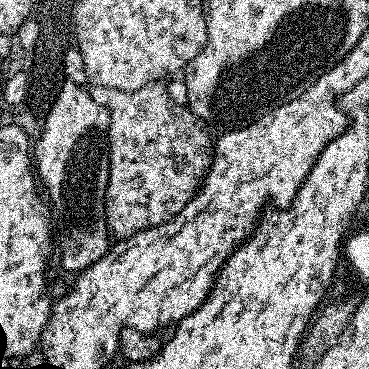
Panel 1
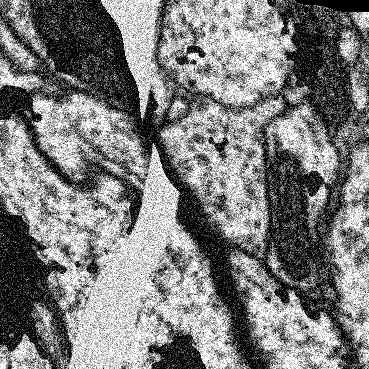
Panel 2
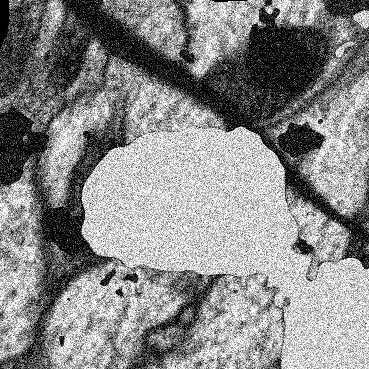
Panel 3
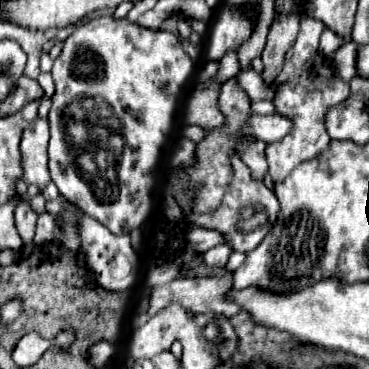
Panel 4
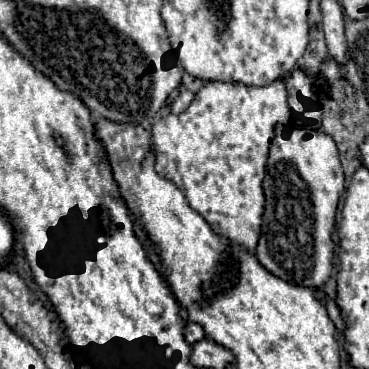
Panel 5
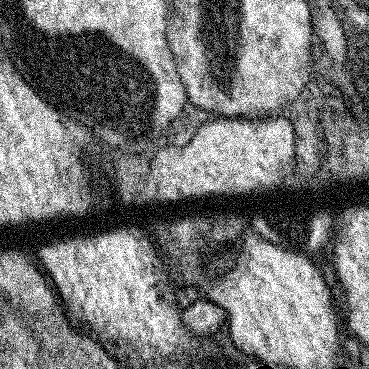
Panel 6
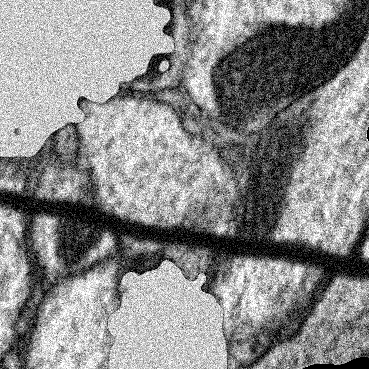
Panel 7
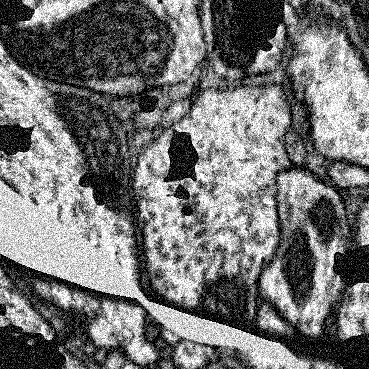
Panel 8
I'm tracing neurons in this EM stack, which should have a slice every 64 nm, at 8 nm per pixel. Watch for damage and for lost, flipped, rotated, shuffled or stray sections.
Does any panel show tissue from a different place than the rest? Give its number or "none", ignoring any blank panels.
4

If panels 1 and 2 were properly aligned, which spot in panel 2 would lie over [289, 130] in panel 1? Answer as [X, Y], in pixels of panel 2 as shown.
[70, 114]

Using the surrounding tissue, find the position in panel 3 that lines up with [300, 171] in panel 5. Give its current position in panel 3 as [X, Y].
[83, 154]

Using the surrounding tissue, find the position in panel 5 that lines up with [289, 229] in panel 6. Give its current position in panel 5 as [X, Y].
[294, 268]

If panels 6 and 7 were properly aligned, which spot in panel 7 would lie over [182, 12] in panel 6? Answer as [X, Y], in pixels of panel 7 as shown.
[188, 0]

